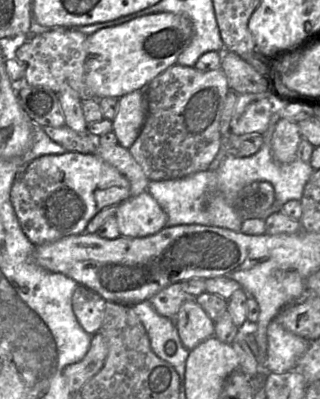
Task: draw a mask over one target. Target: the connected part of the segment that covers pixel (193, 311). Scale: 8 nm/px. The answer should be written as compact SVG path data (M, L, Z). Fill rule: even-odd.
M190 297L184 301L176 316L171 319L177 327L183 345L188 350L214 336L214 320L195 301L195 298Z

